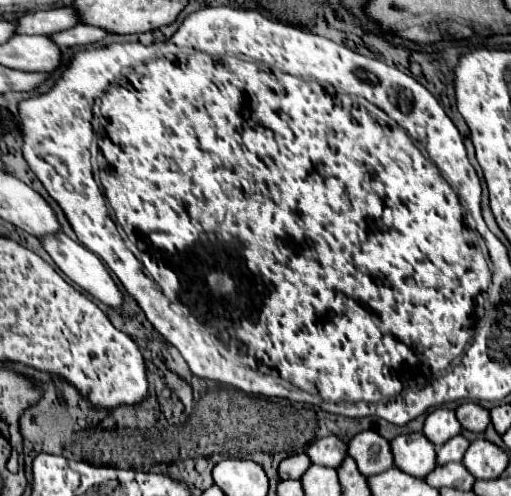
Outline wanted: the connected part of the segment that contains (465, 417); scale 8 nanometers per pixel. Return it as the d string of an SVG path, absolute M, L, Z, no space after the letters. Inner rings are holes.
M461 404L459 410L455 410L455 416L469 432L485 432L485 428L491 424L489 412L477 404Z

